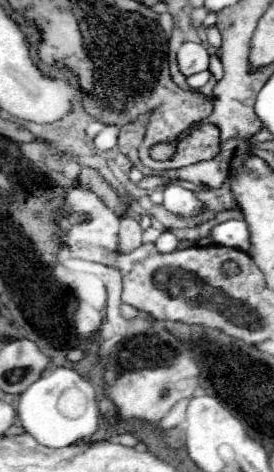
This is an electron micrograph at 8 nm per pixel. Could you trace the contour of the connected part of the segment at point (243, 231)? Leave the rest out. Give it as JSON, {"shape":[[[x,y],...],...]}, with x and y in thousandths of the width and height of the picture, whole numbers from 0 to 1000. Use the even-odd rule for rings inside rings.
{"shape":[[[821,468],[807,477],[792,477],[770,494],[763,494],[770,511],[785,519],[821,519],[821,523],[858,523],[880,532],[909,532],[909,489],[901,489],[901,472],[880,468]]]}

